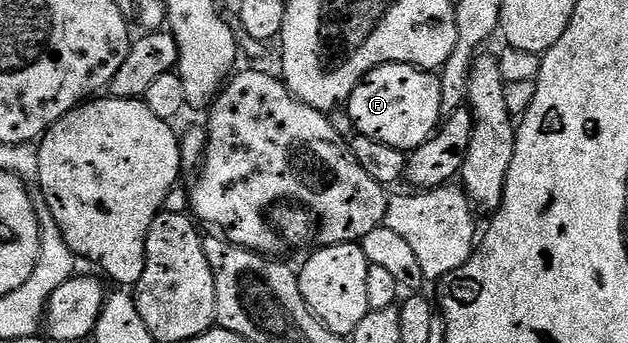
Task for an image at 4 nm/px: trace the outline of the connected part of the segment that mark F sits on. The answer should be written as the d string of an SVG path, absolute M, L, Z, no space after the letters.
M379 65L352 92L346 111L352 116L359 136L411 151L427 143L437 132L442 121L441 103L440 79L435 72L414 65Z

